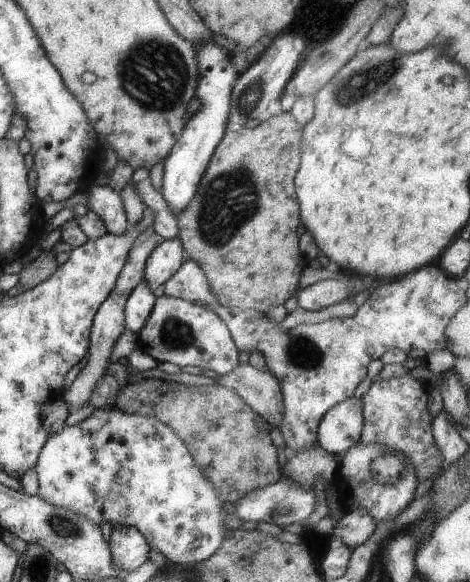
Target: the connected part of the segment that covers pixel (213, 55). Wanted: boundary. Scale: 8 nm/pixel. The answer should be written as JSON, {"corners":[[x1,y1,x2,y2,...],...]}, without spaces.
{"corners":[[213,38,201,46,195,46,195,58,199,68,199,78,195,84,195,96,201,104,195,114,190,115,175,144,169,149,163,162,163,176,160,194,170,211,177,215,193,198,202,172,205,172,209,159,217,144,225,134,225,122,229,118,229,94,231,82,237,78,237,71,229,62,225,50]]}

